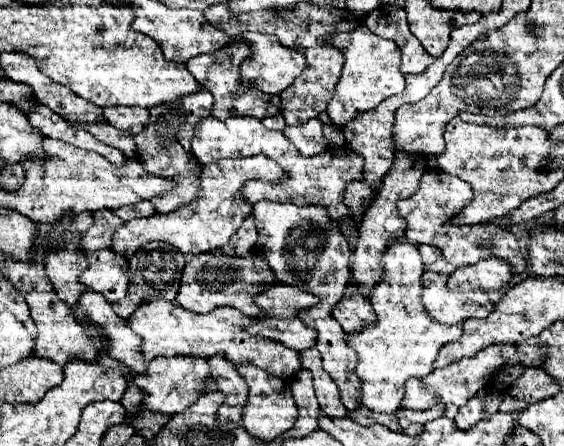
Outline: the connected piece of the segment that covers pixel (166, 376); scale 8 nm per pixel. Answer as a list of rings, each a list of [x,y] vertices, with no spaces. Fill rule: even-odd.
[[[157,357],[149,363],[147,375],[135,377],[137,387],[141,387],[143,393],[145,393],[145,401],[143,401],[141,409],[151,409],[151,411],[169,413],[169,415],[185,411],[187,407],[191,407],[201,397],[201,393],[205,393],[209,377],[211,377],[211,371],[209,371],[207,359],[199,359],[199,357],[169,357],[169,359]]]

